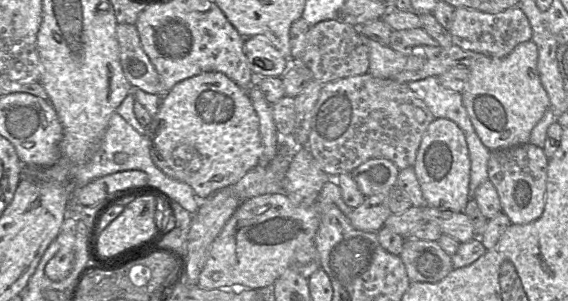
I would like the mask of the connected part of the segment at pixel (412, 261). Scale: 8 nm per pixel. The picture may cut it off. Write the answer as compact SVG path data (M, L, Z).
M406 239L399 256L411 283L437 283L454 269L451 256L437 241Z

